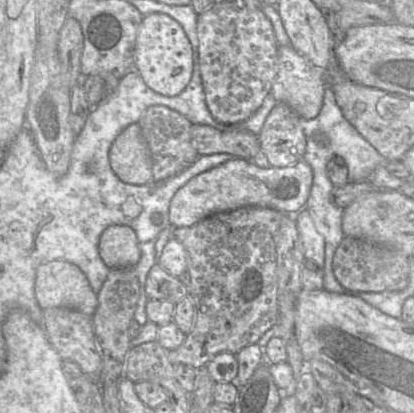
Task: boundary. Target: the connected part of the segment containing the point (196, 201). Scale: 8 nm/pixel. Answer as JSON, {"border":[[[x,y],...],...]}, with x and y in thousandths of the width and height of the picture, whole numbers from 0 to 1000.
{"border":[[[560,380],[466,429],[423,467],[408,501],[411,542],[418,552],[457,550],[514,516],[597,499],[647,501],[713,521],[739,496],[754,436],[754,409],[732,385],[693,404],[630,407],[601,385]]]}

